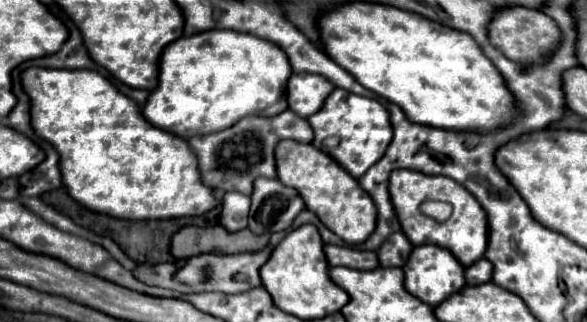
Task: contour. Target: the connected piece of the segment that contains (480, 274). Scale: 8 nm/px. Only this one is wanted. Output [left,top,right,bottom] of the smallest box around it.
[465,259,493,285]

